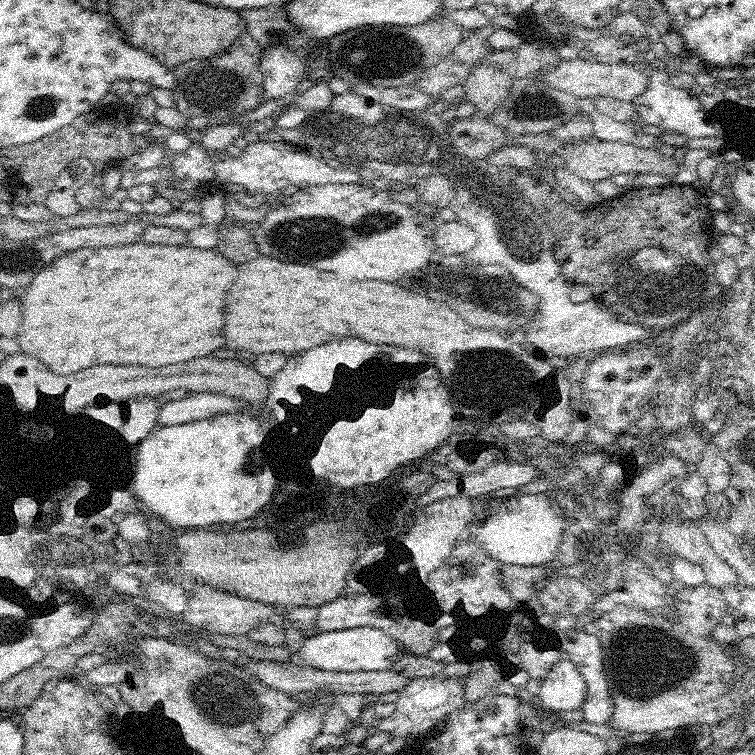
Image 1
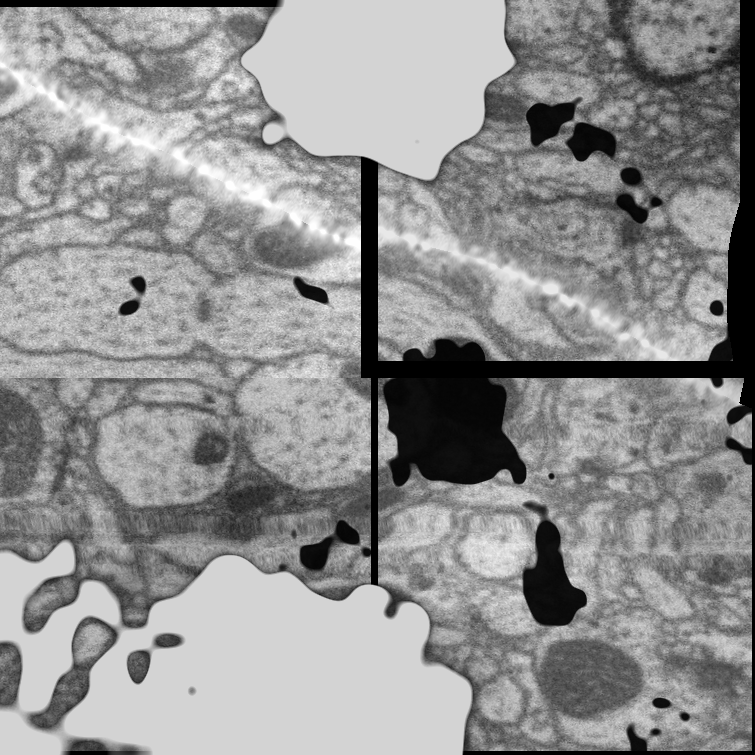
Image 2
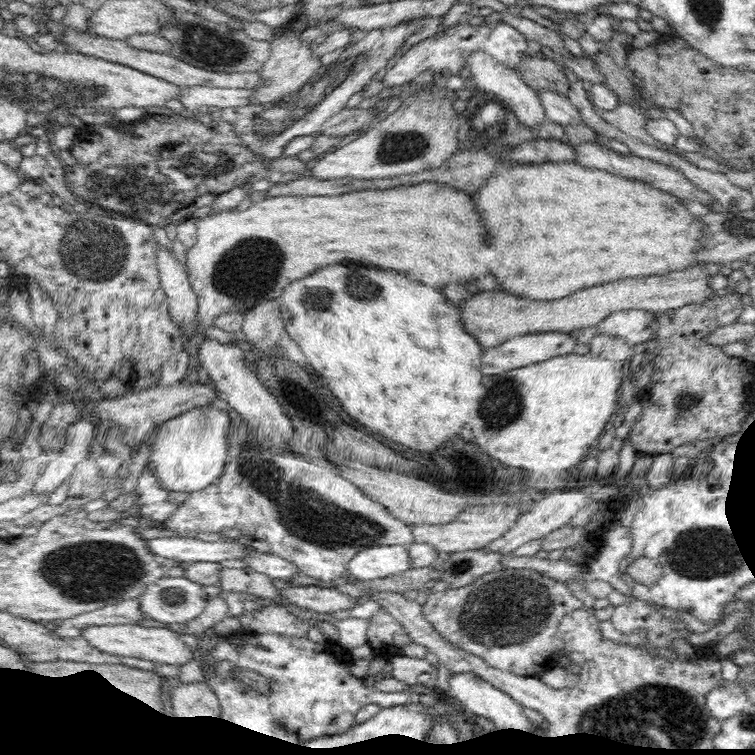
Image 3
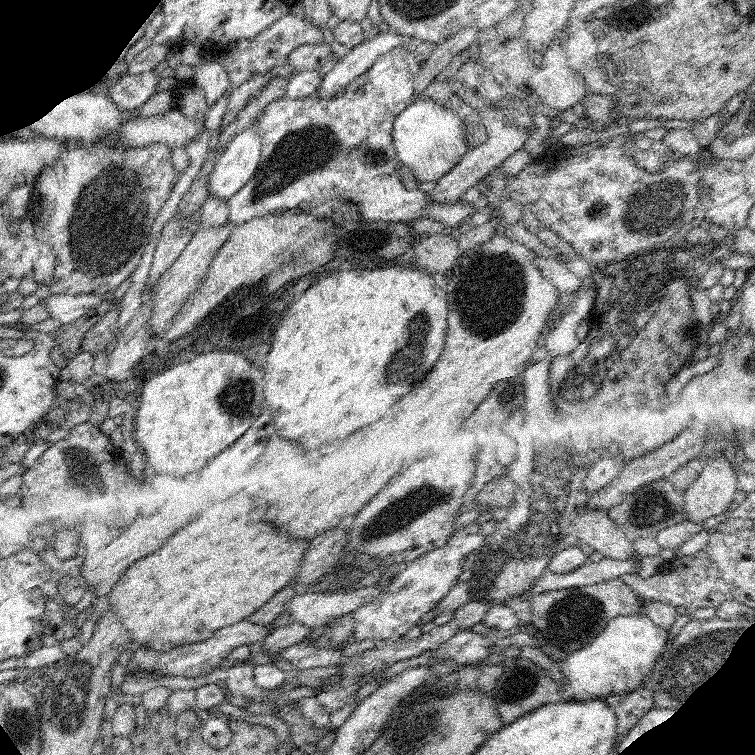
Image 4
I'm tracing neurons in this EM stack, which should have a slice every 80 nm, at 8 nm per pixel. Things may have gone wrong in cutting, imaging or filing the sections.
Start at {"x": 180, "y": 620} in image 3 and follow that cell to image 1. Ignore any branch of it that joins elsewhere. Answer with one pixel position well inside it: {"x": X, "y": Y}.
{"x": 564, "y": 688}

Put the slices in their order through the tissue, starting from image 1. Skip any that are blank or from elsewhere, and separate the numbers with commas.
1, 2, 4, 3

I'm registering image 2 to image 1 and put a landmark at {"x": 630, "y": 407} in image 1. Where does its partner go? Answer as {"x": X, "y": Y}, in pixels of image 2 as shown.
{"x": 585, "y": 435}

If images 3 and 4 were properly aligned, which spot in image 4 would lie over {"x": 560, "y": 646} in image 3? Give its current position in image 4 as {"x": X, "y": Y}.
{"x": 39, "y": 233}

